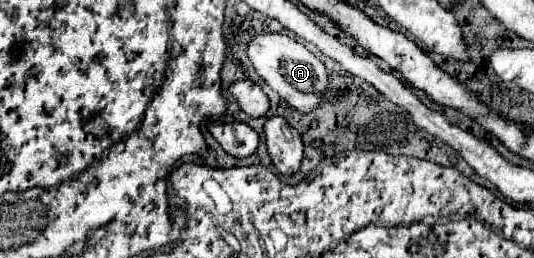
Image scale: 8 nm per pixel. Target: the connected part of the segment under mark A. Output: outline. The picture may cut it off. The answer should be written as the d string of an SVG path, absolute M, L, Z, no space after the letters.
M266 32L248 44L248 58L266 84L300 114L310 114L322 104L322 90L328 84L328 72L326 66L304 44L284 34Z

